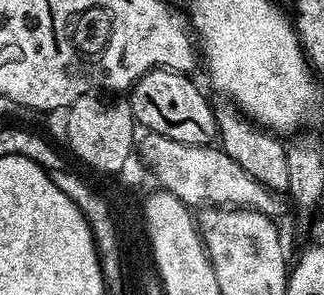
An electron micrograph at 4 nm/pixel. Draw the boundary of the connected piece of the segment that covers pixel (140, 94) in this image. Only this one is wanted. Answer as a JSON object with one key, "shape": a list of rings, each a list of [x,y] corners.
{"shape":[[[152,68],[143,74],[127,92],[136,123],[149,132],[175,138],[175,142],[212,145],[218,139],[214,105],[197,89],[193,78],[170,68]]]}

